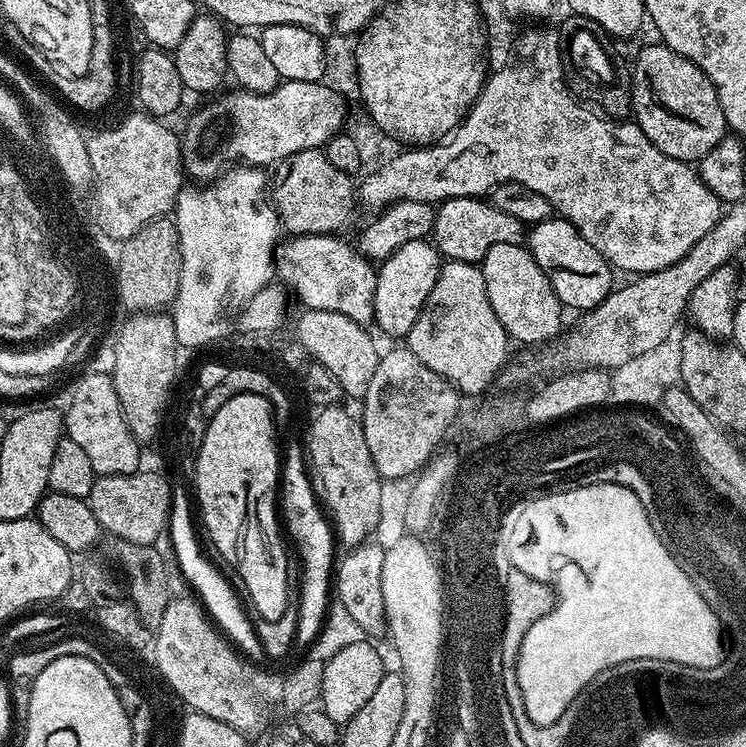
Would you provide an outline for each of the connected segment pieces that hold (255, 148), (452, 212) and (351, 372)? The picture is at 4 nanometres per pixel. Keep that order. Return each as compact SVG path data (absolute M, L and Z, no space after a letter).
M286 80L269 92L235 91L212 98L217 100L198 109L182 131L180 160L196 182L215 180L226 166L269 166L302 150L321 149L343 129L345 97L321 81Z
M463 196L443 201L436 208L431 239L441 257L479 265L490 246L524 244L526 226L518 218L495 208L487 199Z
M309 308L301 313L300 321L296 324L295 339L315 363L326 366L326 370L338 378L345 397L363 398L366 390L370 390L374 370L378 370L382 355L381 349L376 349L376 344L368 333L369 329L346 318L346 314L334 314L330 310Z

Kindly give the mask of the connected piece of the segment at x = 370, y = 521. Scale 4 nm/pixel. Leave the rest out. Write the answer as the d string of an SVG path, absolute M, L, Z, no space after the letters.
M324 406L306 428L306 467L316 499L320 501L333 529L337 541L345 546L355 546L367 541L372 531L380 524L380 507L384 504L382 477L370 458L370 446L366 446L364 425L344 409L344 406Z

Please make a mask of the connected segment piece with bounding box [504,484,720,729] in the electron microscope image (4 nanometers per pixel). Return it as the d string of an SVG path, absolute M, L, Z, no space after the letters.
M595 484L540 494L536 502L515 508L504 529L509 539L508 553L521 565L522 574L549 580L555 593L551 610L526 631L516 659L518 686L529 725L541 729L562 718L566 706L594 674L618 663L646 656L672 656L672 660L686 666L716 664L720 660L720 640L716 640L716 620L712 620L715 607L700 592L692 592L692 584L684 580L680 568L664 556L659 542L652 540L648 520L644 520L640 504L632 500L629 488Z

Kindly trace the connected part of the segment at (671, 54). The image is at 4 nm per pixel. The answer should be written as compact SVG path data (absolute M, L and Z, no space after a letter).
M663 42L655 43L646 45L636 56L636 65L632 68L632 84L630 83L631 115L642 134L646 134L646 138L650 138L650 142L654 142L654 146L658 146L662 154L675 160L698 162L703 156L710 154L710 150L714 150L714 146L718 146L720 139L726 135L718 94L710 78L706 78L706 74L698 66L694 66L694 62L682 58L682 54L670 50Z

